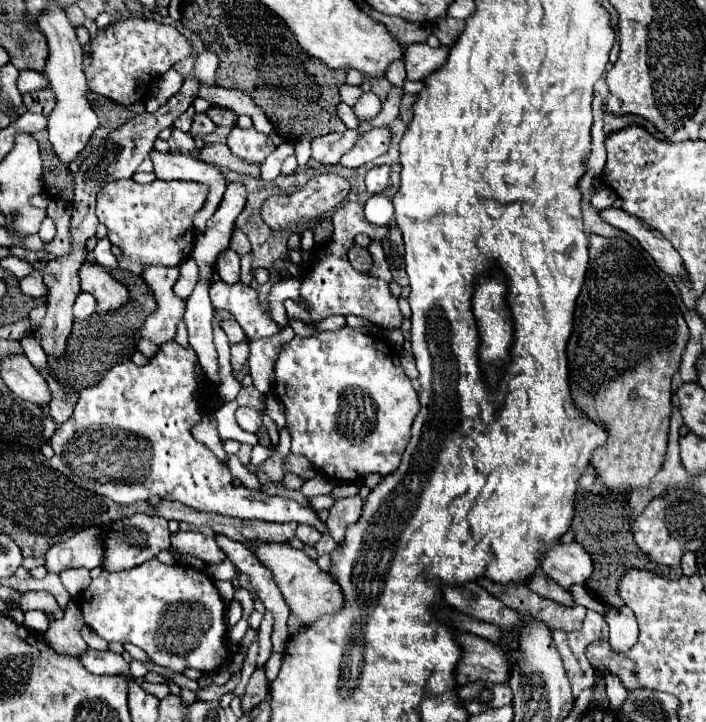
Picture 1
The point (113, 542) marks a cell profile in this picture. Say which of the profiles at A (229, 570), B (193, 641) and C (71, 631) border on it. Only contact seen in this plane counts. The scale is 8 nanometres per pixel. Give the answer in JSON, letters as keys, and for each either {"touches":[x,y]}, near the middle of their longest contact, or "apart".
{"A":"apart","B":{"touches":[129,568]},"C":"apart"}

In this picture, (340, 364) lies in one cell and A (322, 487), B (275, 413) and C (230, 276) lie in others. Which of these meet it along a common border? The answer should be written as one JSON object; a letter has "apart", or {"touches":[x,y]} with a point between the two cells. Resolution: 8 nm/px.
{"A":{"touches":[326,476]},"B":{"touches":[283,405]},"C":"apart"}

